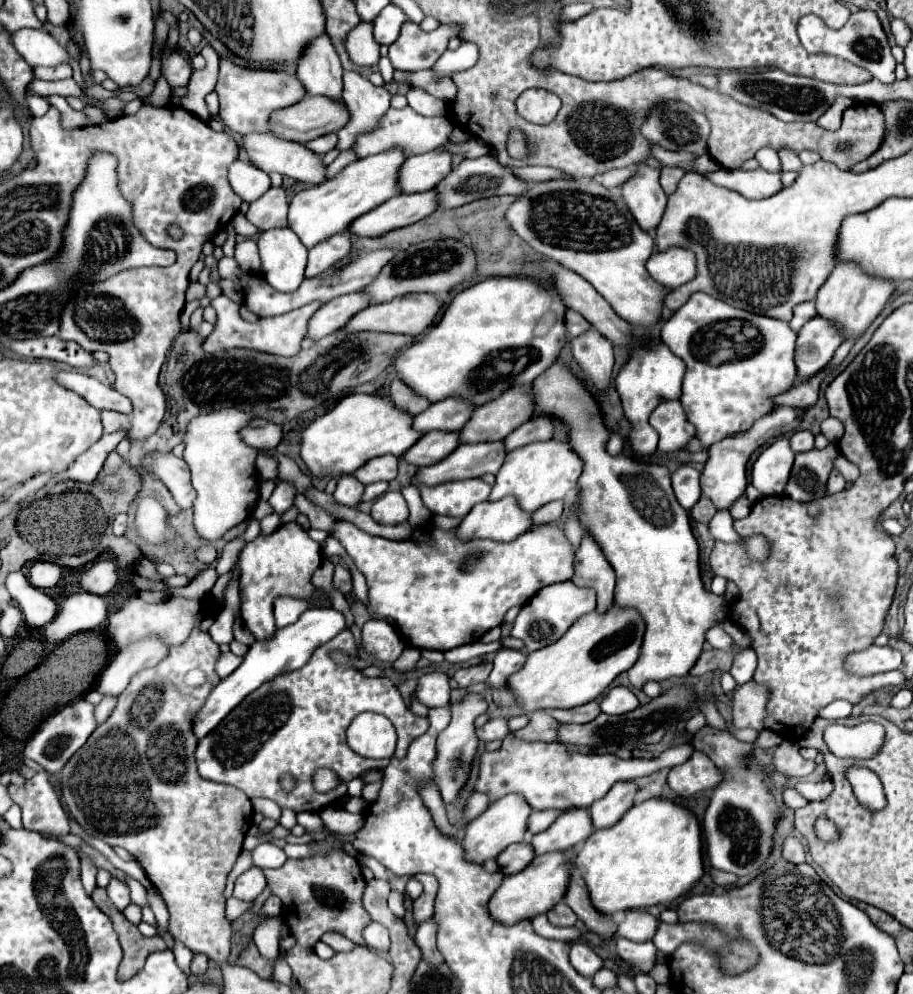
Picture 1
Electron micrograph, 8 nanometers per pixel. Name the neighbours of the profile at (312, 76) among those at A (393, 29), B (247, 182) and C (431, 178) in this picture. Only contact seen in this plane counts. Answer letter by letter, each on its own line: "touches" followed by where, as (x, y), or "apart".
A: apart
B: apart
C: apart

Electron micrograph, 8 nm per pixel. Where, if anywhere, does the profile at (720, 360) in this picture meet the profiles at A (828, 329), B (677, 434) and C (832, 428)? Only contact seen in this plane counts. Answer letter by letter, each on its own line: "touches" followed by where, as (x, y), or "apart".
A: touches (793, 355)
B: touches (687, 417)
C: apart

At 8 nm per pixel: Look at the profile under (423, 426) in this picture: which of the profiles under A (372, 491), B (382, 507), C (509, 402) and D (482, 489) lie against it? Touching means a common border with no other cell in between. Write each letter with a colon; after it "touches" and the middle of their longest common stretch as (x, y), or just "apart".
A: apart
B: apart
C: touches (467, 419)
D: apart

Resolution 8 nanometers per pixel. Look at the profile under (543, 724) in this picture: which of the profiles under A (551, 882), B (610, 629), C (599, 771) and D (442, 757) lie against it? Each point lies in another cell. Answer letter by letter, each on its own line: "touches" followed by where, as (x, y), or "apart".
A: apart
B: touches (539, 709)
C: touches (530, 741)
D: apart

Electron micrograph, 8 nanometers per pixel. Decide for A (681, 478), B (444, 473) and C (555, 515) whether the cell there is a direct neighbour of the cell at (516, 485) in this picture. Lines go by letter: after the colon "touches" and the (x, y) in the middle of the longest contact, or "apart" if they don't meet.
A: apart
B: touches (502, 463)
C: touches (547, 503)

